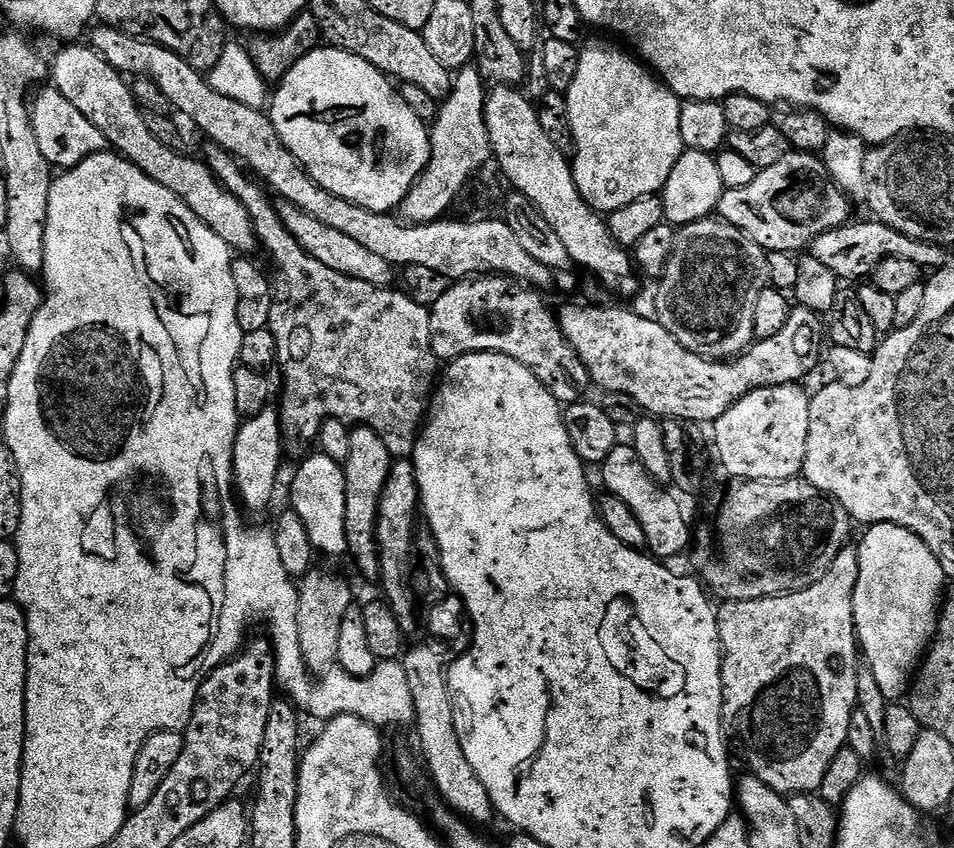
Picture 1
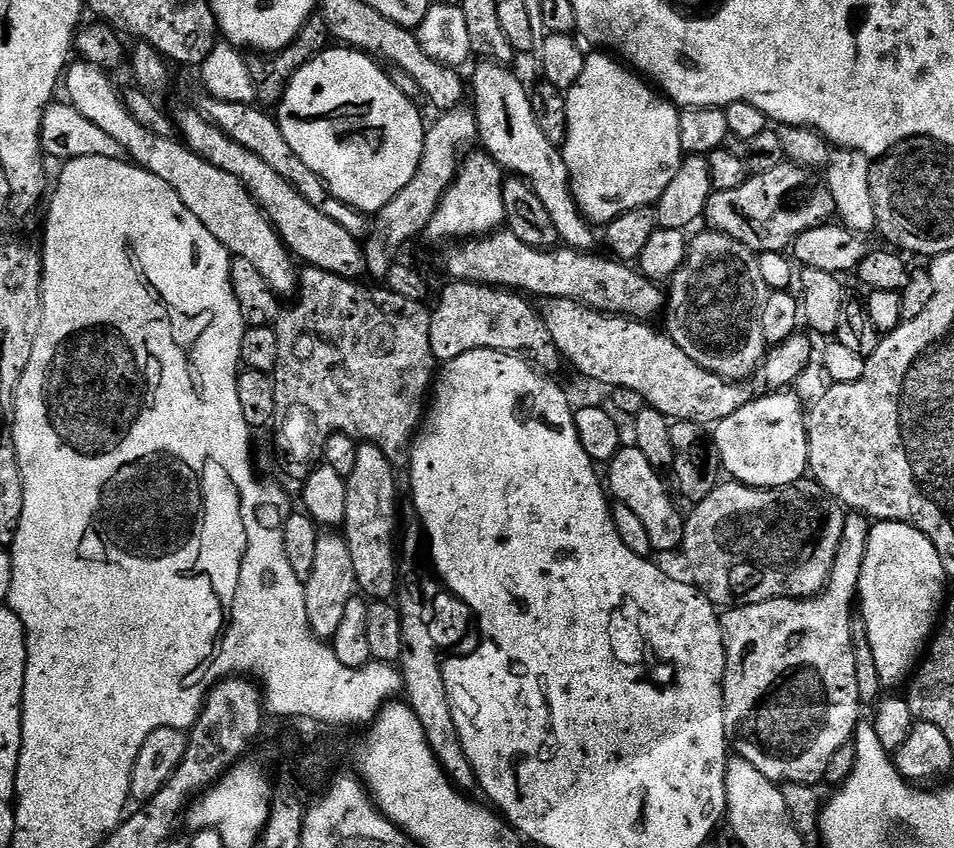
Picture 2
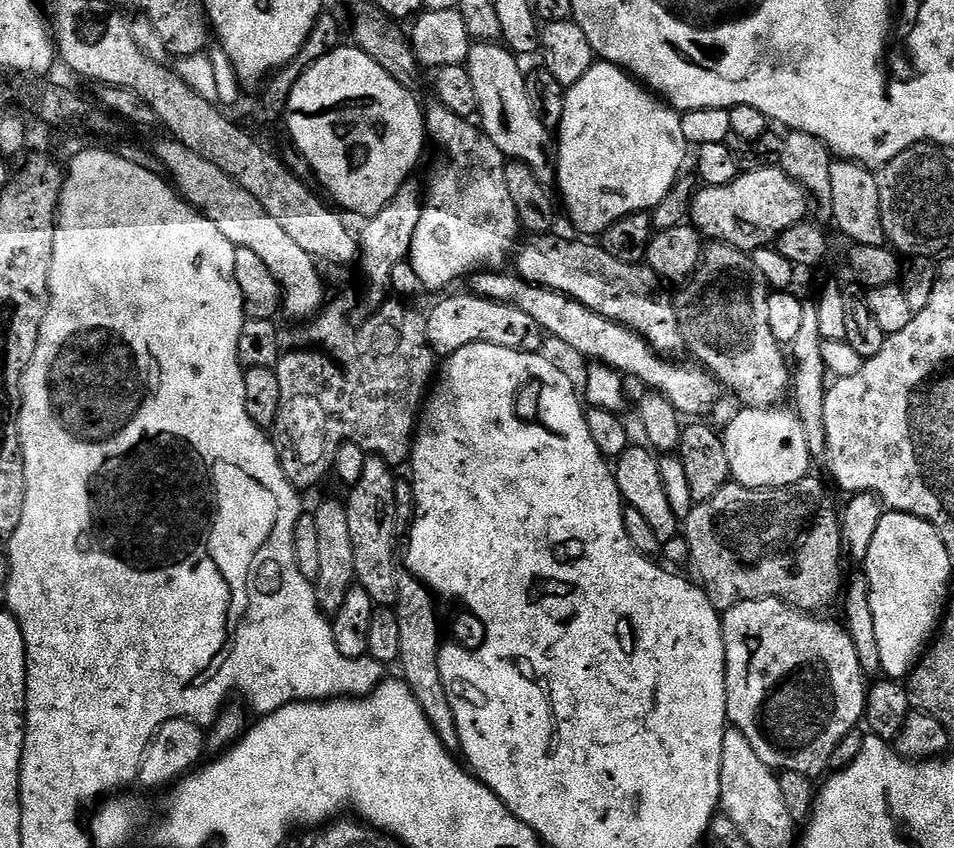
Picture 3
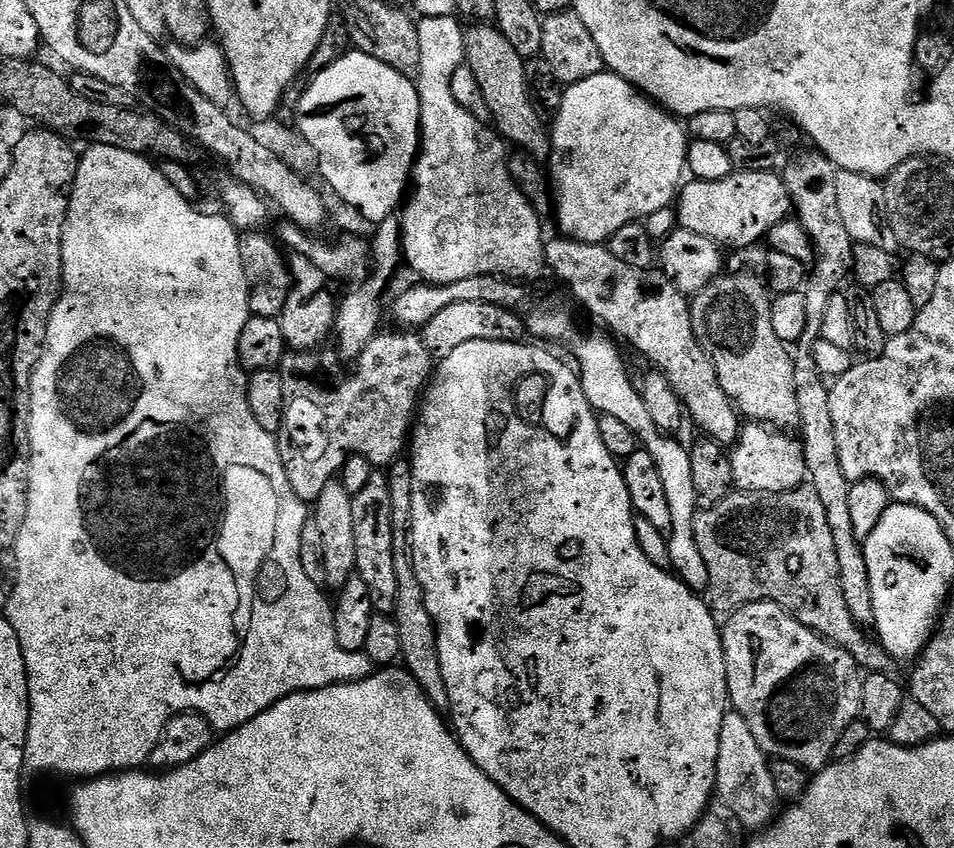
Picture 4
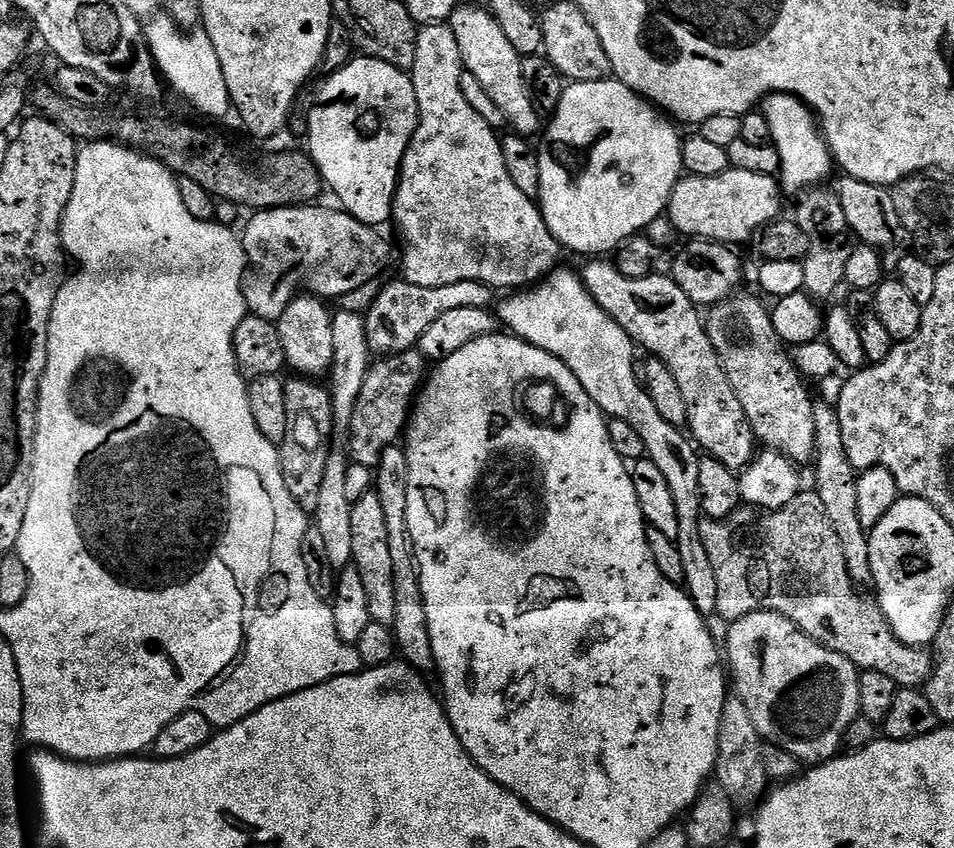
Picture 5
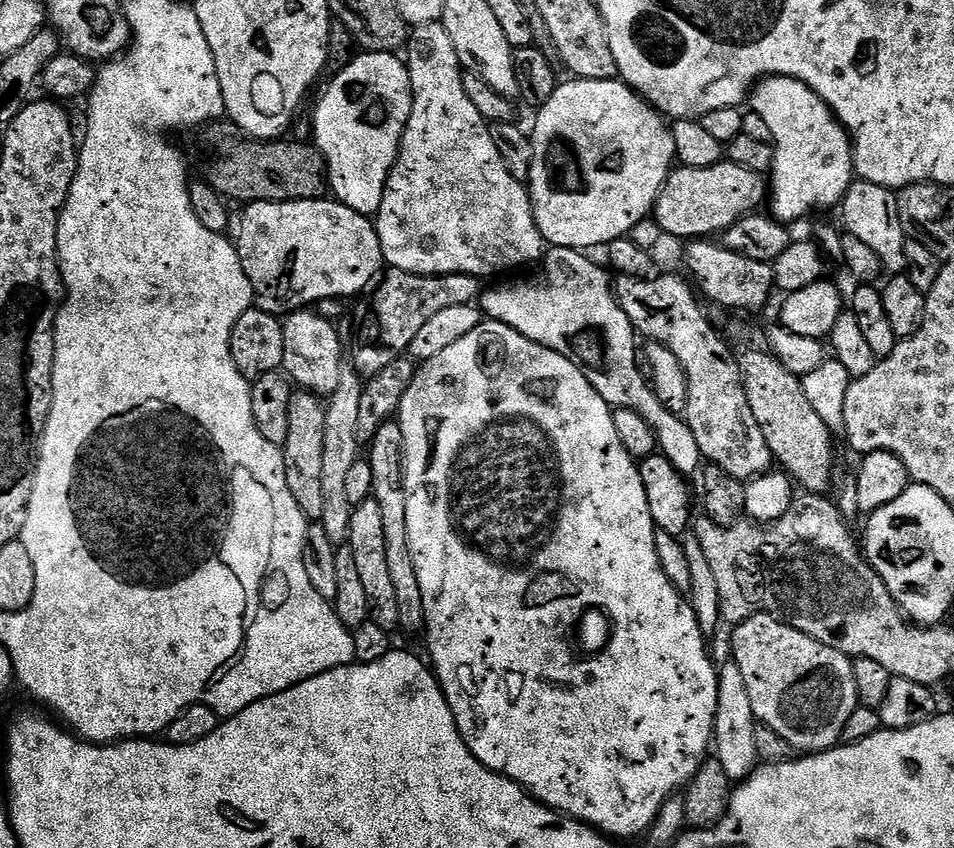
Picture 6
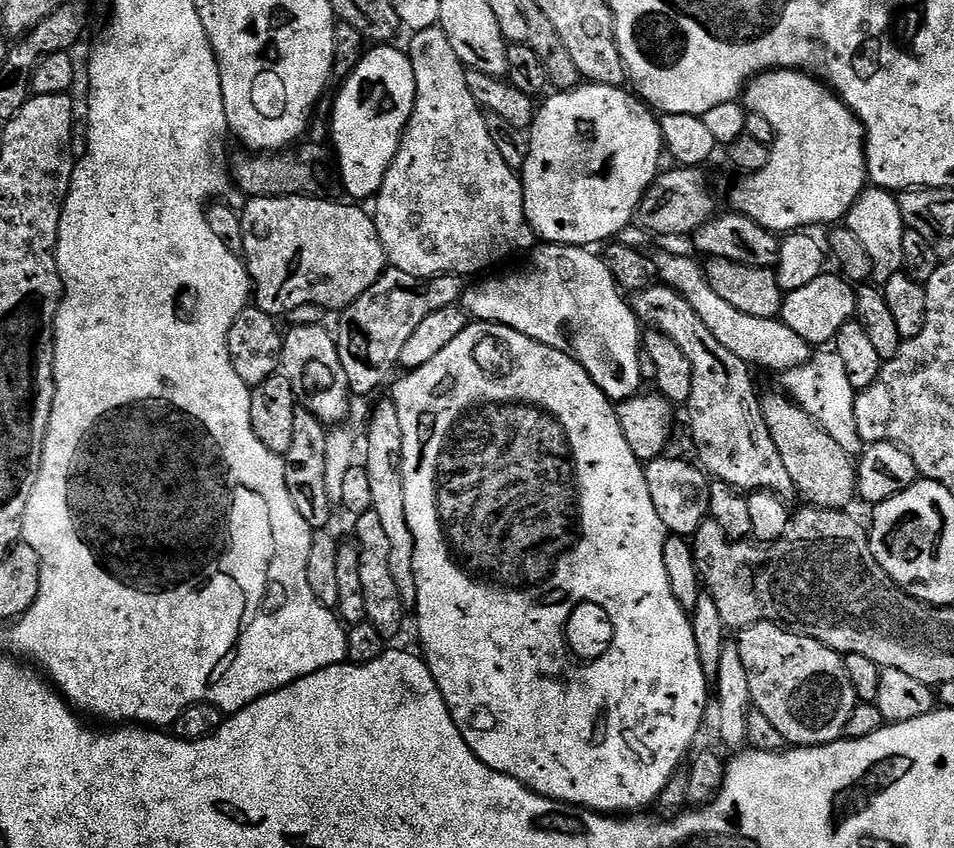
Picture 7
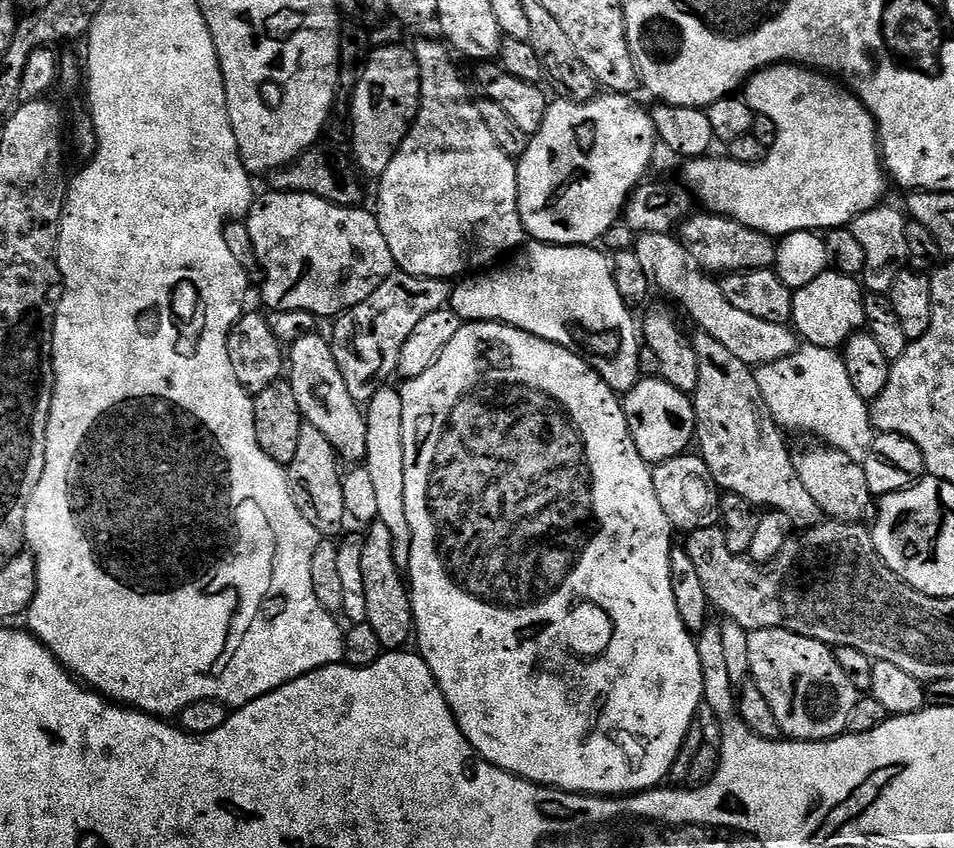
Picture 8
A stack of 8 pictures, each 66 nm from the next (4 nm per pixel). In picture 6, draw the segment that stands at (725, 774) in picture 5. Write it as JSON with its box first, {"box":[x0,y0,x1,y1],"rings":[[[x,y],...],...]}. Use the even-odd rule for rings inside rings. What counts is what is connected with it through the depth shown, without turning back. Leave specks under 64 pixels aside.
{"box":[712,662,760,782],"rings":[[[734,662],[720,664],[718,668],[718,710],[716,725],[712,731],[714,737],[714,758],[722,762],[722,770],[729,781],[743,782],[756,771],[760,755],[758,745],[754,742],[754,734],[758,721],[754,714],[754,706],[750,706],[750,693],[746,690],[746,681],[742,678],[742,670]]]}

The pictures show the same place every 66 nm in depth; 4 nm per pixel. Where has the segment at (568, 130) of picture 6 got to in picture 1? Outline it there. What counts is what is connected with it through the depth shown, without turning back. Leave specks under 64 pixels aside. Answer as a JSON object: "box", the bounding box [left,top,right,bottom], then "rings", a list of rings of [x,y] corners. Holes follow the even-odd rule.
{"box":[567,44,685,214],"rings":[[[592,44],[587,49],[581,51],[580,61],[578,62],[578,74],[574,74],[574,82],[568,88],[567,102],[569,110],[569,124],[572,127],[572,138],[575,144],[574,155],[571,157],[572,173],[574,174],[574,182],[578,186],[578,194],[582,194],[582,198],[588,203],[594,211],[601,214],[607,214],[618,210],[622,206],[630,206],[630,202],[635,202],[638,198],[646,198],[647,196],[655,196],[661,191],[666,182],[666,178],[670,178],[670,170],[674,170],[674,162],[678,162],[678,158],[685,152],[685,146],[682,142],[682,122],[680,121],[681,99],[675,96],[668,85],[661,82],[635,55],[623,52],[620,48],[611,48],[608,44]]]}

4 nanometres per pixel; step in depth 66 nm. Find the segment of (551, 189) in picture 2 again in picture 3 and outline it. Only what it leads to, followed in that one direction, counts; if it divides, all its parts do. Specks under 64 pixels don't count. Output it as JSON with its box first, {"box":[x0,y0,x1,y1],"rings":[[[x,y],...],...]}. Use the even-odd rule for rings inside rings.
{"box":[466,42,556,185],"rings":[[[476,42],[469,47],[466,67],[478,94],[478,124],[503,156],[530,166],[543,184],[551,185],[556,179],[554,136],[535,112],[526,72],[519,63],[514,53],[500,42]]]}

